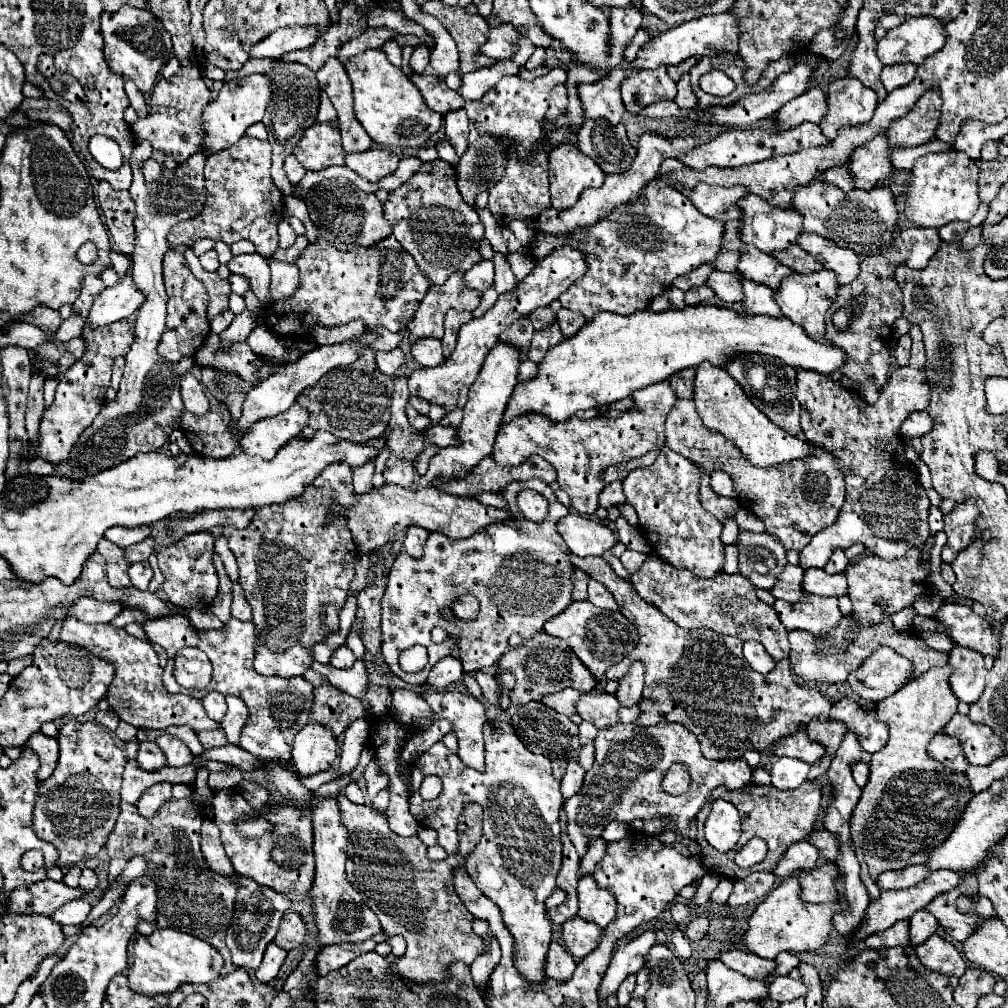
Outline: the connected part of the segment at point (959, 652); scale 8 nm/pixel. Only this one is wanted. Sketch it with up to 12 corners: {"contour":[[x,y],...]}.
{"contour":[[956,645],[950,687],[964,703],[980,699],[986,677],[984,657]]}

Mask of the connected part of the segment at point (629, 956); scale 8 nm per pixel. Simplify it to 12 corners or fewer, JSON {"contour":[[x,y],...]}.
{"contour":[[646,931],[614,953],[598,997],[614,995],[624,977],[644,967],[656,943]]}

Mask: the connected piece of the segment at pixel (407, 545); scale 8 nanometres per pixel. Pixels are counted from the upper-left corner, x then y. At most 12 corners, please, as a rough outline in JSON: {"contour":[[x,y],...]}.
{"contour":[[408,527],[404,549],[420,559],[428,531],[422,527]]}

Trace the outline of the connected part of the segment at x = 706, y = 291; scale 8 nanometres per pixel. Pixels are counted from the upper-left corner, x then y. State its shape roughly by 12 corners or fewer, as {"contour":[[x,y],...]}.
{"contour":[[708,285],[686,291],[686,305],[714,301],[714,291]]}

